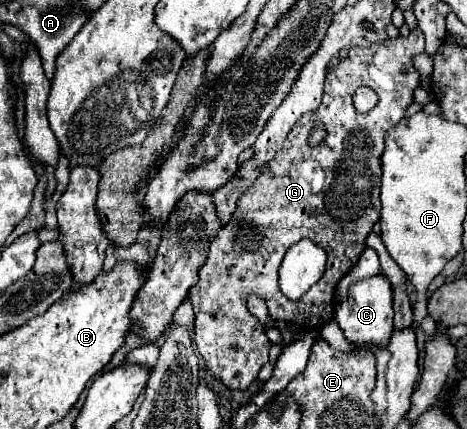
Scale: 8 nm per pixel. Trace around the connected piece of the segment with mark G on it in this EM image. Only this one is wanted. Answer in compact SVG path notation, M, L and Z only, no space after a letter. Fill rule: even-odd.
M413 28L409 36L399 36L395 40L385 40L383 44L371 44L367 48L351 48L345 58L339 60L337 66L327 68L325 76L325 90L323 102L315 114L305 114L297 120L293 130L289 132L279 156L265 164L261 176L245 190L245 194L237 200L237 210L231 216L231 222L225 224L215 240L211 242L207 262L199 272L199 282L189 290L189 298L195 308L195 344L205 358L211 374L219 376L223 384L229 388L247 390L247 386L257 378L261 366L269 360L271 342L265 336L265 326L249 314L245 298L247 294L255 292L261 294L263 300L289 300L279 288L279 264L291 248L291 244L299 242L301 238L313 240L321 246L329 260L325 274L313 286L317 292L307 292L299 300L291 302L275 302L275 314L281 314L283 320L299 320L299 324L309 324L309 328L319 328L325 322L333 320L333 290L335 284L343 274L347 274L359 260L361 252L365 250L365 238L371 234L375 222L379 220L379 188L381 188L381 154L385 134L405 116L405 110L413 104L413 90L419 86L419 72L413 66L413 58L425 50L425 38L419 28ZM359 86L369 86L377 96L379 102L367 114L359 114L353 106L353 94ZM321 120L327 126L327 138L321 146L311 148L307 144L307 136L311 132L311 122ZM353 180L353 190L345 186Z

